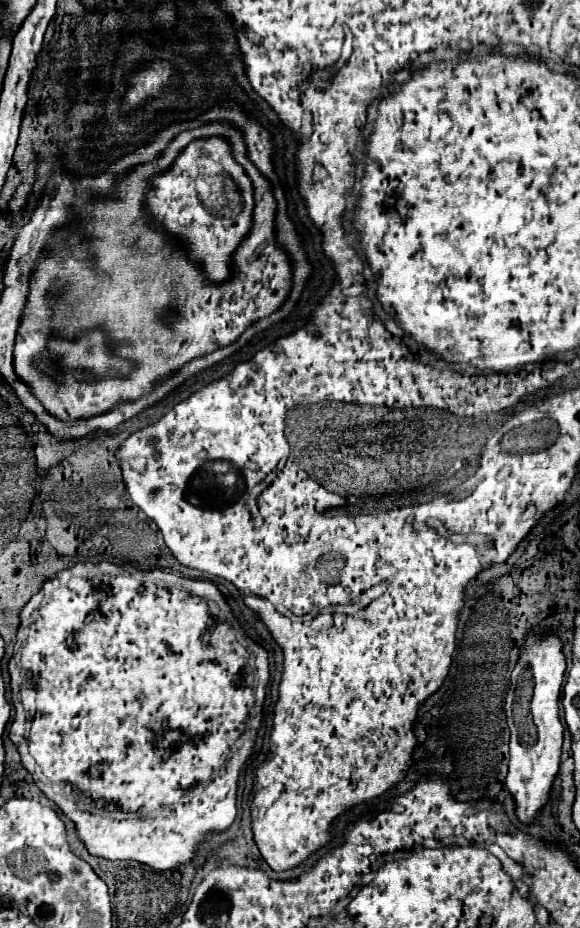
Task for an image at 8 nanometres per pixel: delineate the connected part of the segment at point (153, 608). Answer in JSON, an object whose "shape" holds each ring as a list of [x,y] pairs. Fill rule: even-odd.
{"shape":[[[86,560],[86,562],[76,562],[76,564],[74,564],[74,566],[73,566],[73,567],[71,567],[71,568],[67,568],[67,569],[65,569],[65,570],[63,570],[63,571],[61,571],[61,572],[59,572],[59,573],[58,573],[58,574],[57,574],[57,576],[56,576],[56,577],[55,577],[55,578],[54,578],[54,579],[52,579],[52,580],[46,580],[46,582],[44,582],[44,584],[42,584],[42,588],[40,588],[40,590],[38,590],[38,592],[36,592],[36,594],[34,594],[34,596],[32,596],[32,598],[30,598],[30,602],[28,602],[28,604],[26,604],[26,606],[24,606],[24,608],[22,608],[22,610],[20,610],[20,626],[18,626],[18,636],[16,636],[16,644],[14,644],[14,654],[12,654],[12,658],[10,658],[10,662],[8,662],[8,672],[9,672],[9,673],[10,673],[10,690],[11,690],[11,691],[12,691],[12,704],[14,704],[14,707],[15,707],[15,711],[16,711],[16,714],[15,714],[15,717],[14,717],[14,720],[13,720],[13,721],[14,721],[14,722],[13,722],[13,723],[12,723],[12,725],[11,725],[11,728],[10,728],[10,733],[9,733],[9,737],[10,737],[10,739],[11,739],[11,741],[12,741],[12,742],[13,742],[13,743],[14,743],[14,744],[16,744],[16,745],[17,745],[17,747],[18,747],[18,751],[19,751],[19,753],[20,753],[20,756],[21,756],[21,763],[22,763],[22,765],[23,765],[23,766],[24,766],[24,767],[25,767],[25,768],[26,768],[26,769],[27,769],[27,770],[28,770],[28,771],[29,771],[29,772],[30,772],[30,773],[31,773],[31,774],[32,774],[32,776],[34,776],[34,780],[36,780],[36,784],[38,784],[38,788],[40,788],[40,790],[42,790],[42,792],[44,792],[44,794],[46,794],[46,796],[48,796],[48,800],[52,800],[52,802],[54,802],[54,804],[56,804],[56,806],[58,806],[58,808],[60,808],[60,810],[62,810],[62,812],[64,812],[64,814],[66,814],[66,818],[70,818],[70,820],[72,820],[72,822],[74,822],[74,826],[76,826],[76,832],[78,832],[78,838],[80,838],[80,840],[82,840],[82,842],[84,842],[84,846],[86,846],[86,850],[88,850],[88,852],[90,852],[90,854],[92,854],[92,856],[98,856],[98,858],[106,858],[106,860],[134,860],[134,862],[140,862],[140,864],[146,864],[146,866],[150,866],[150,868],[154,868],[154,870],[172,870],[172,868],[176,868],[176,866],[180,866],[180,864],[186,864],[186,862],[192,862],[192,860],[194,860],[194,858],[196,858],[196,854],[198,854],[198,846],[200,846],[200,842],[202,842],[202,840],[204,840],[204,838],[206,838],[206,836],[208,836],[208,834],[212,834],[212,832],[224,832],[224,830],[228,830],[228,828],[230,828],[230,824],[232,824],[232,822],[234,822],[234,818],[236,818],[236,814],[238,814],[238,808],[236,808],[236,792],[238,792],[238,776],[240,776],[240,770],[242,770],[242,766],[244,766],[244,764],[246,764],[246,760],[248,760],[248,758],[250,758],[250,756],[252,756],[252,750],[254,750],[254,740],[256,740],[256,734],[258,734],[258,728],[260,728],[260,726],[262,726],[262,706],[264,706],[264,700],[266,700],[266,682],[268,682],[268,652],[266,652],[266,650],[264,650],[264,648],[262,648],[262,646],[258,646],[258,644],[256,644],[256,642],[254,642],[254,640],[250,640],[250,638],[248,638],[248,636],[246,636],[246,634],[244,634],[244,632],[242,632],[242,626],[238,626],[238,624],[240,624],[240,622],[238,622],[238,618],[236,618],[236,616],[234,616],[234,614],[232,614],[232,608],[230,608],[230,606],[228,606],[228,602],[226,602],[226,598],[224,598],[224,596],[222,596],[222,592],[220,592],[220,590],[218,590],[218,588],[216,588],[216,586],[214,586],[214,584],[212,584],[212,582],[206,582],[206,580],[190,580],[190,578],[182,578],[182,576],[174,576],[174,574],[168,574],[168,572],[162,572],[162,570],[150,570],[150,572],[142,572],[142,570],[138,570],[138,568],[134,568],[134,566],[118,566],[118,564],[112,564],[112,562],[104,562],[104,560],[102,560],[102,562],[90,562],[90,560]],[[72,568],[78,568],[78,574],[72,574]],[[96,568],[104,568],[104,576],[96,576],[96,580],[90,580],[90,578],[89,578],[89,577],[90,577],[90,576],[91,576],[91,575],[92,575],[92,576],[94,576],[94,574],[96,574]],[[37,764],[38,764],[38,766],[40,766],[40,768],[42,768],[42,774],[44,774],[44,776],[46,776],[46,778],[48,778],[48,780],[42,780],[42,782],[40,782],[40,772],[36,772],[36,774],[33,774],[33,772],[35,772],[35,771],[36,771],[36,768],[37,768]]]}

